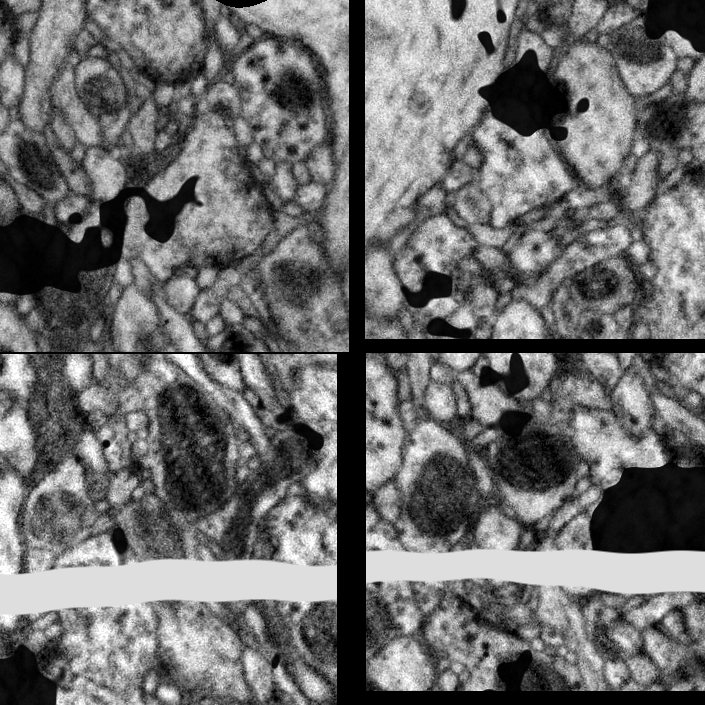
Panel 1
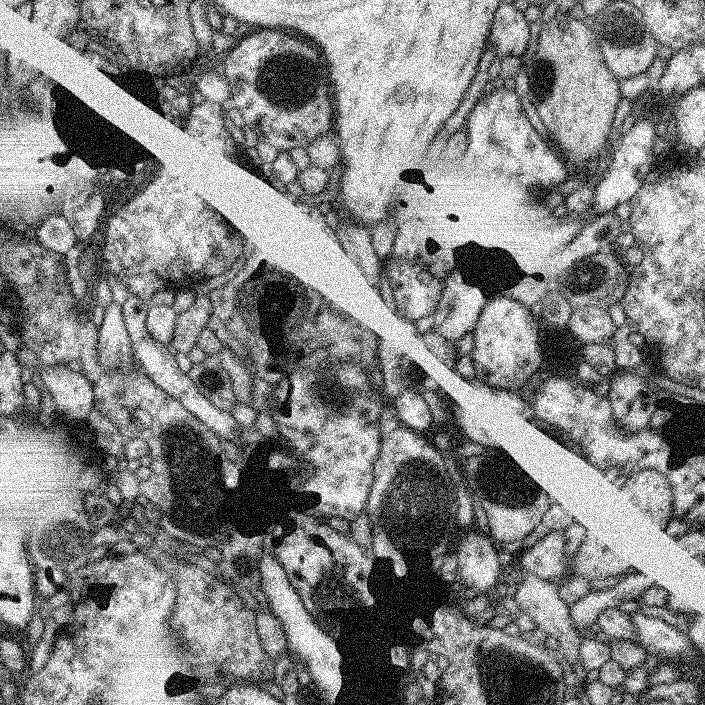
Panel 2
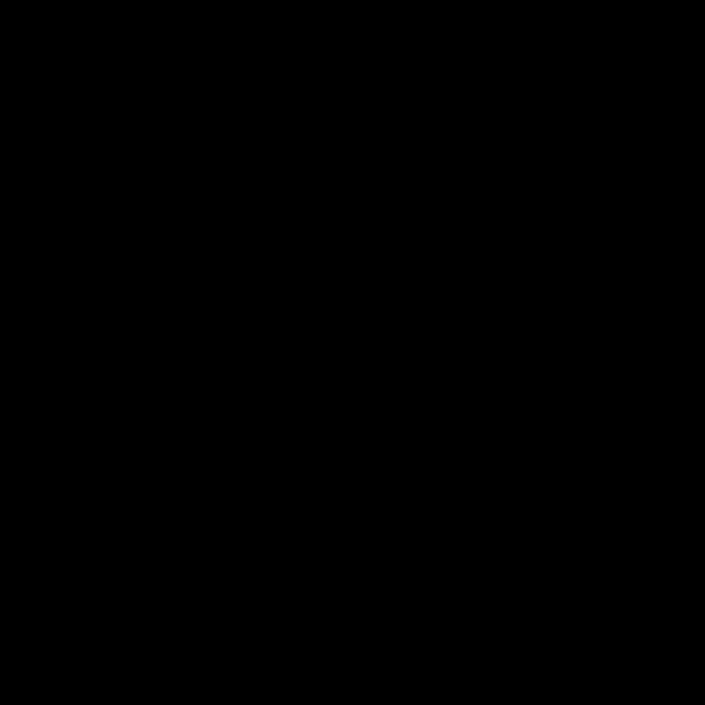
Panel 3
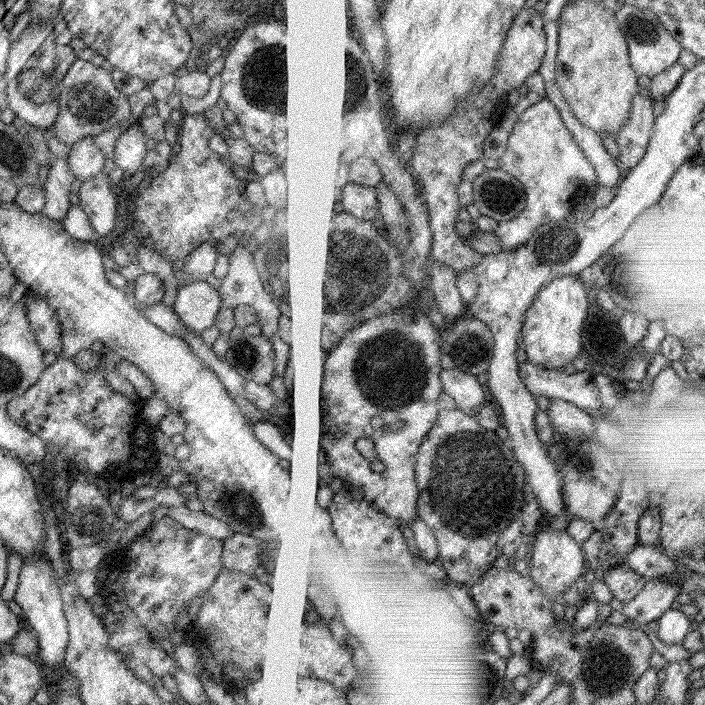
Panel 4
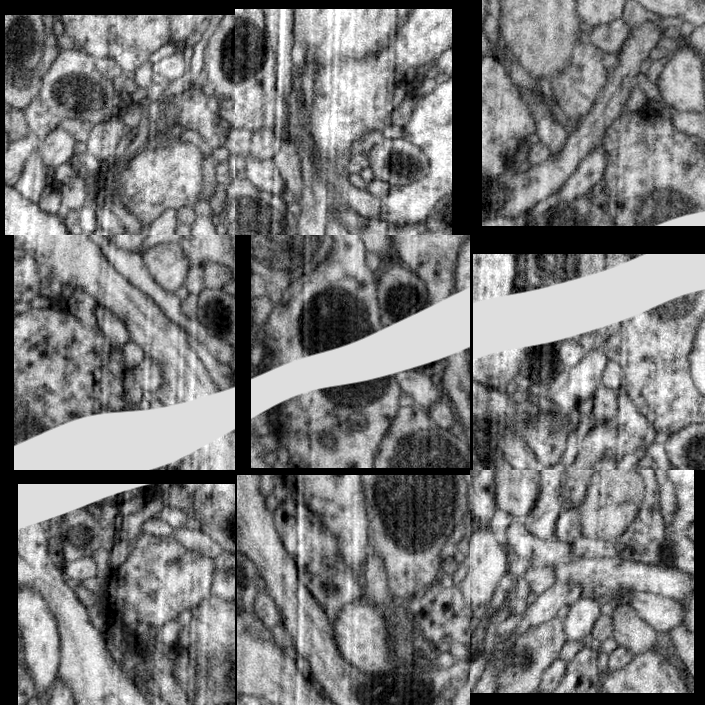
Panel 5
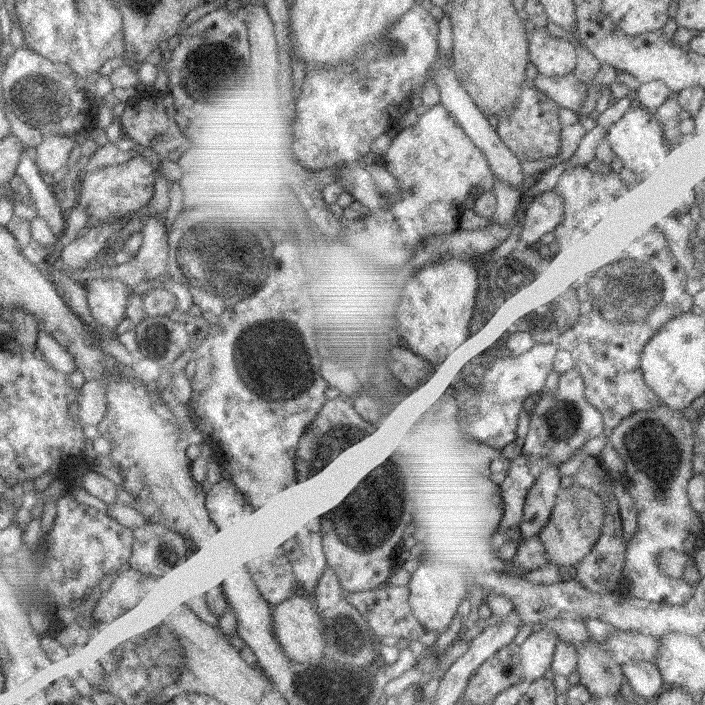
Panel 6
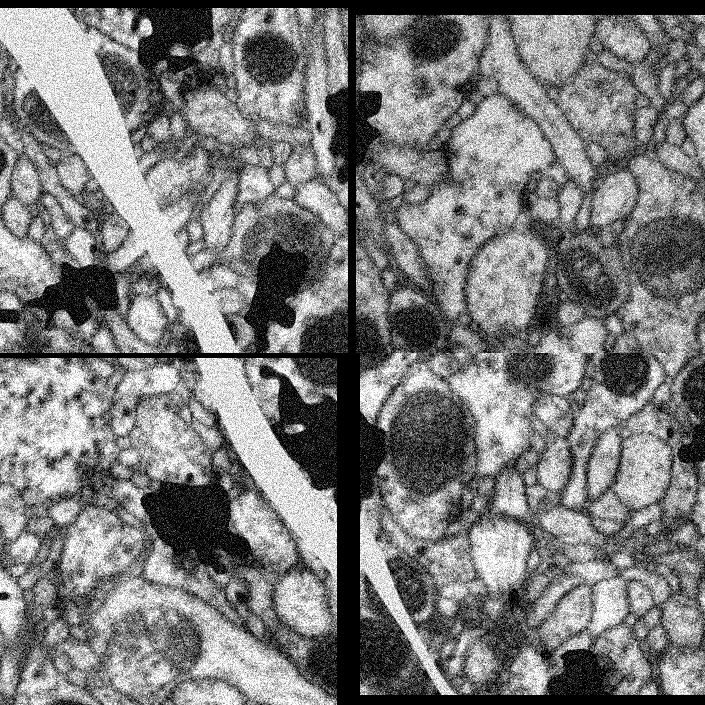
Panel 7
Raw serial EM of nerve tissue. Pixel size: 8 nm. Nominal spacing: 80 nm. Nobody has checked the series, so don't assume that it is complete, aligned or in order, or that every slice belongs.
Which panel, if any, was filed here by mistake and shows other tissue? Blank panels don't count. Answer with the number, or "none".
none

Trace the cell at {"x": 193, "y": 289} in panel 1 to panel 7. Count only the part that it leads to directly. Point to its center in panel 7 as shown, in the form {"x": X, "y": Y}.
{"x": 145, "y": 317}

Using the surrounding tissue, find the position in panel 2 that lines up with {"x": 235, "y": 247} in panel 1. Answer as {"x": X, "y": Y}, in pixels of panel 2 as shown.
{"x": 209, "y": 271}

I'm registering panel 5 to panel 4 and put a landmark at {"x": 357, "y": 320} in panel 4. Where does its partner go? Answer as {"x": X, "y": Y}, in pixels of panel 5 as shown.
{"x": 300, "y": 278}

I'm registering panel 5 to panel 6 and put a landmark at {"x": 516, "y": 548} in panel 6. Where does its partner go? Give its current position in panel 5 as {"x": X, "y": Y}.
{"x": 557, "y": 526}

